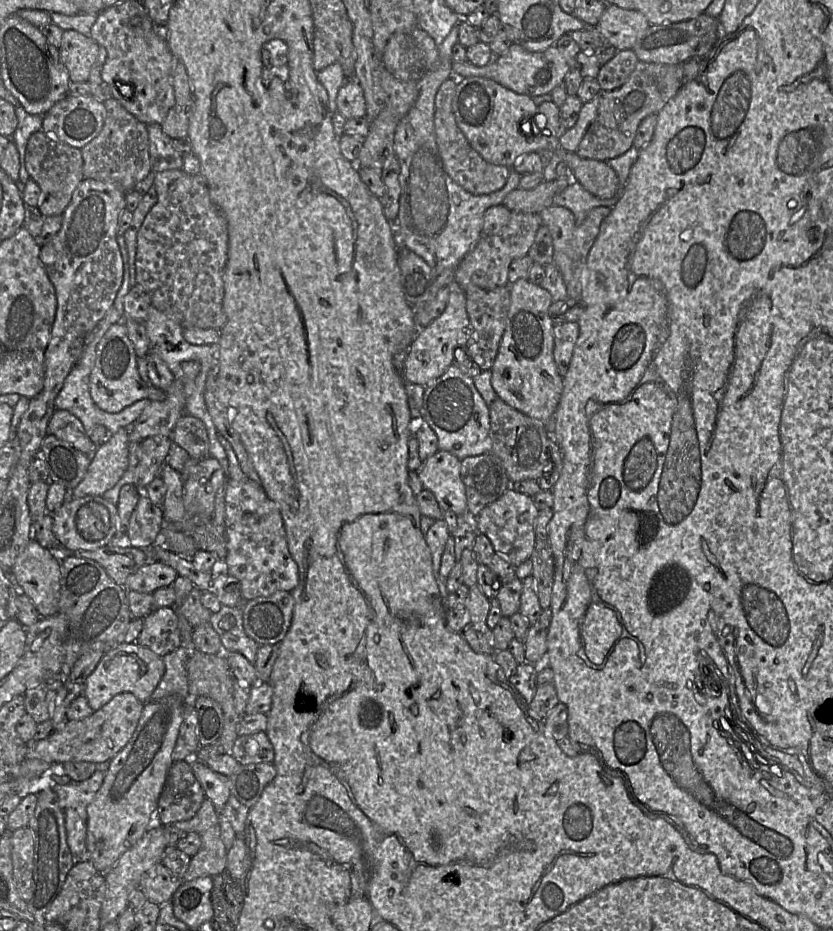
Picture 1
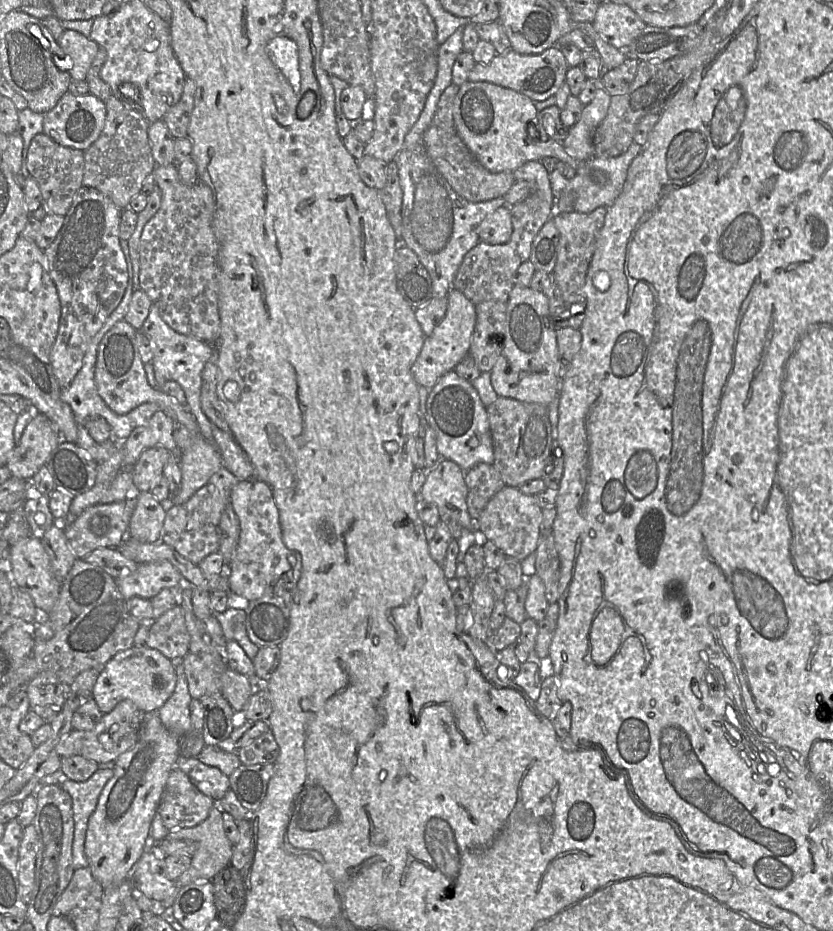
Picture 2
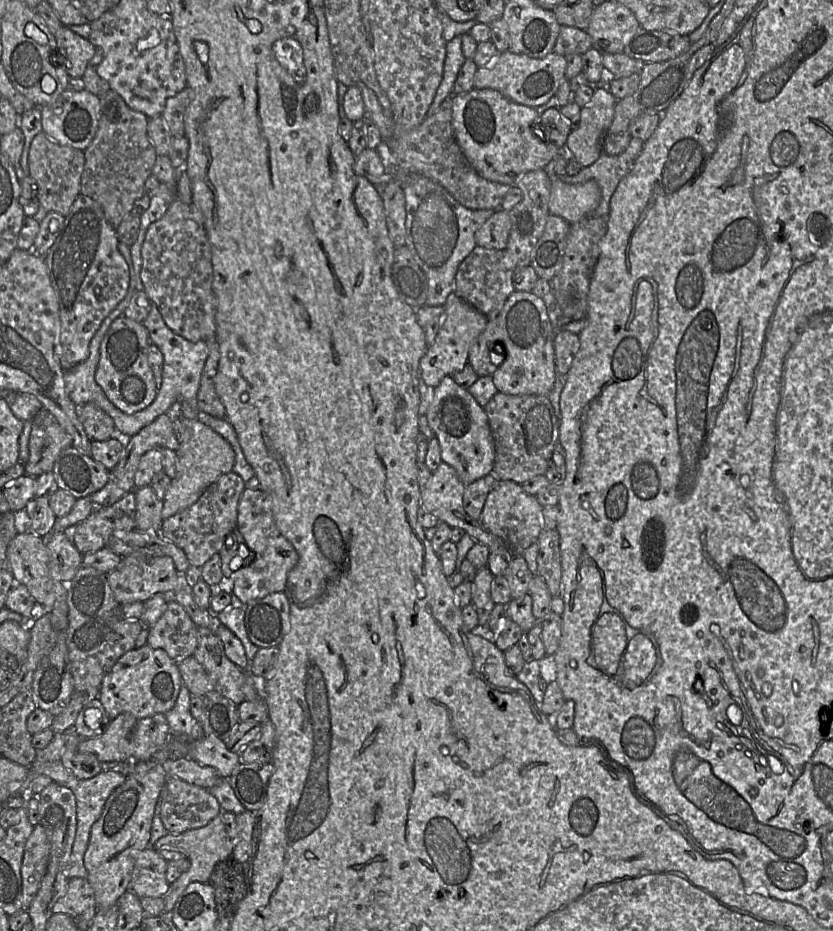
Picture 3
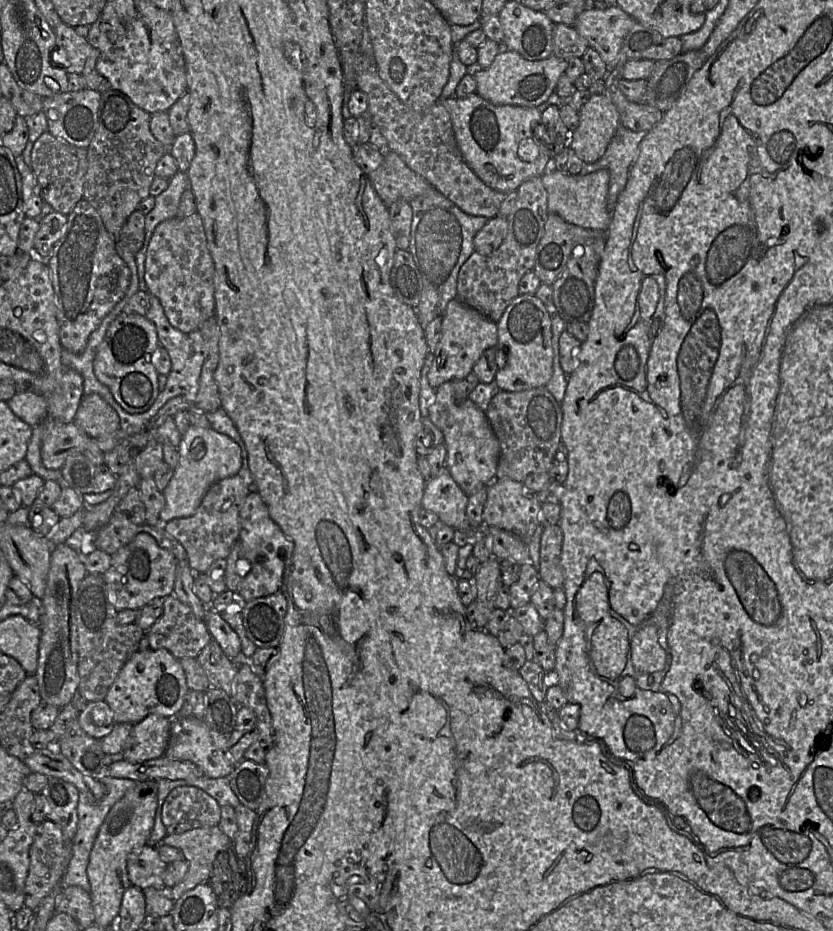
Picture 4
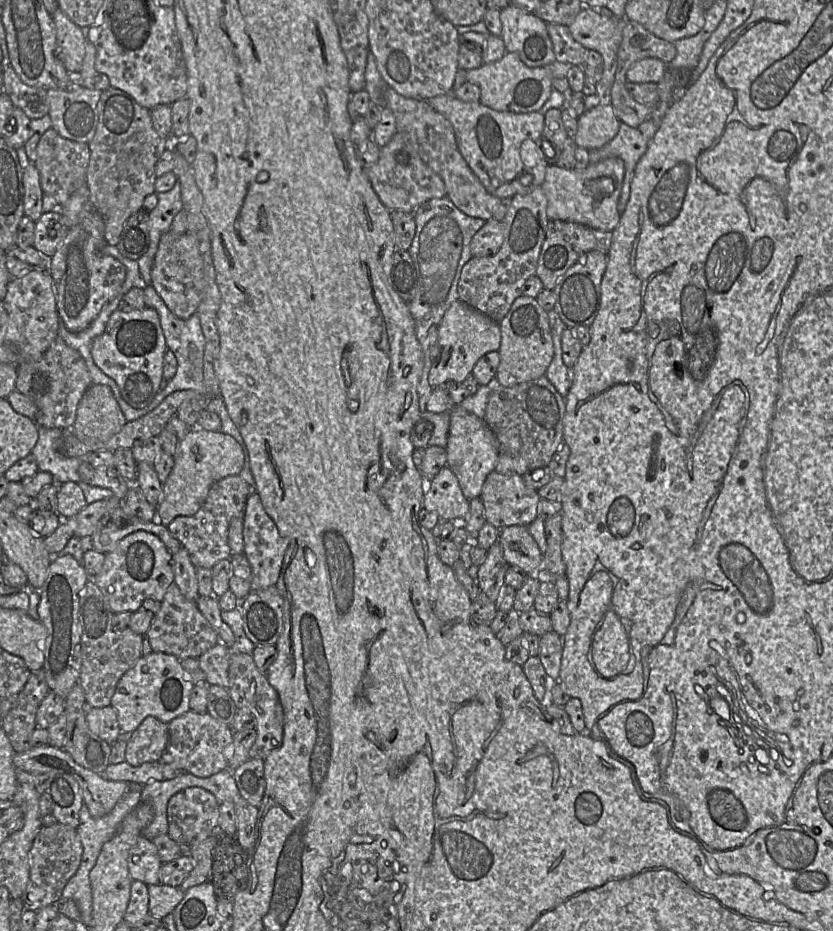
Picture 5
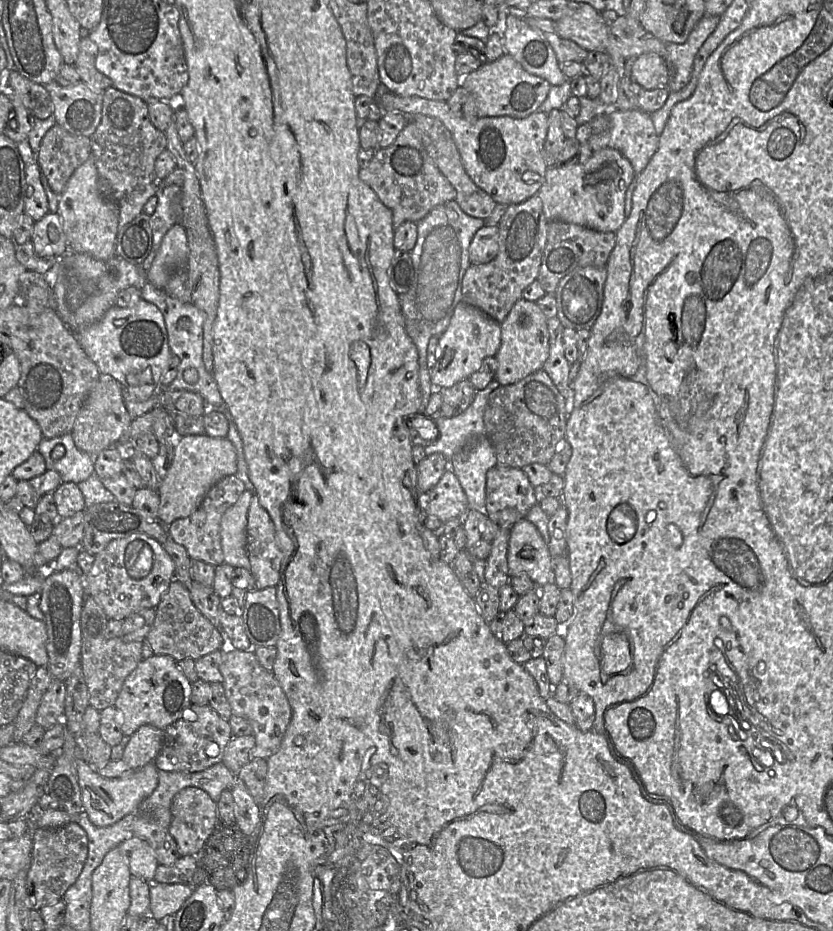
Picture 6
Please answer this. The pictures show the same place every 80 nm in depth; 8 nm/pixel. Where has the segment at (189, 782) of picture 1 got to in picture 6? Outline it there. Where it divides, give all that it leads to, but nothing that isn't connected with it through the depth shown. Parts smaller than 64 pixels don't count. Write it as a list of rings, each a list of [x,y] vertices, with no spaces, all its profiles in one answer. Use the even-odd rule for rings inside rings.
[[[187,787],[175,795],[169,832],[181,856],[197,856],[218,823],[217,803],[202,789]]]

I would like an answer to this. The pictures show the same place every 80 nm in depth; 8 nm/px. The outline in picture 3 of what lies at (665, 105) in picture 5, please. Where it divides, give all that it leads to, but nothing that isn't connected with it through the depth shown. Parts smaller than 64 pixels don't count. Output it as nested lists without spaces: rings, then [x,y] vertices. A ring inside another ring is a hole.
[[[632,137],[628,147],[620,155],[610,156],[602,152],[593,164],[582,167],[576,175],[558,176],[558,178],[568,184],[580,184],[588,180],[595,180],[601,190],[601,200],[593,215],[607,218],[613,193],[620,181],[632,169],[643,146],[644,141]]]

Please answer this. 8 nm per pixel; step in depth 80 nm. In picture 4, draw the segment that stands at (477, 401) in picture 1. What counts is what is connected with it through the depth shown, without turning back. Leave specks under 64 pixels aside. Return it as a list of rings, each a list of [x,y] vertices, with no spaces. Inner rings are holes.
[[[451,381],[435,388],[435,396],[428,406],[428,417],[444,435],[446,467],[452,478],[467,496],[487,487],[496,478],[500,444],[484,411],[470,399],[458,401]]]

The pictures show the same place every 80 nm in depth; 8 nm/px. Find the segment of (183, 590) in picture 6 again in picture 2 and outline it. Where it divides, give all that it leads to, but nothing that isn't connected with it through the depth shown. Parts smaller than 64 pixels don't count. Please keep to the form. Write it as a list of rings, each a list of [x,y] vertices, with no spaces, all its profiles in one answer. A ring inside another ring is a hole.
[[[175,605],[149,623],[144,645],[158,650],[172,661],[181,661],[189,652],[190,644],[182,607]]]

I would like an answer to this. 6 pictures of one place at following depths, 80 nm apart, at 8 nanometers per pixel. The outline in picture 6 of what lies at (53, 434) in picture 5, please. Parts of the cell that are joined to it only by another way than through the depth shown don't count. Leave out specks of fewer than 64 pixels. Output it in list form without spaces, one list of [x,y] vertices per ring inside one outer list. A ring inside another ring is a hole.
[[[70,433],[55,438],[43,438],[37,447],[45,459],[46,469],[59,473],[63,483],[80,483],[87,480],[94,472],[94,457],[79,450]],[[62,445],[65,454],[53,460],[51,453],[55,446]]]

